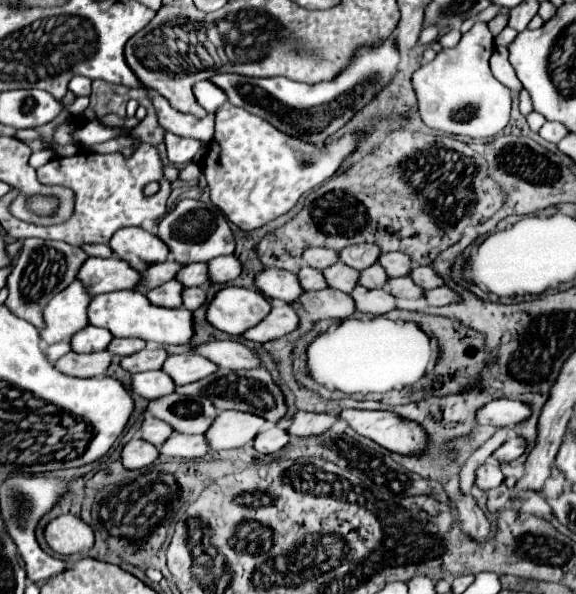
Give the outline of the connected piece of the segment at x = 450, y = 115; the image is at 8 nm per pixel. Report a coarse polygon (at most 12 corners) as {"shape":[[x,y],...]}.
{"shape":[[477,21],[413,73],[431,129],[495,137],[511,93]]}

